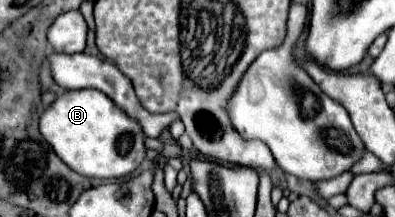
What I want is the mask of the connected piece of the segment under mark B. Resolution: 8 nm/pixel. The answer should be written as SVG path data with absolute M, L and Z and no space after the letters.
M96 89L58 95L40 117L40 133L62 161L84 177L114 179L130 175L146 153L140 125Z

